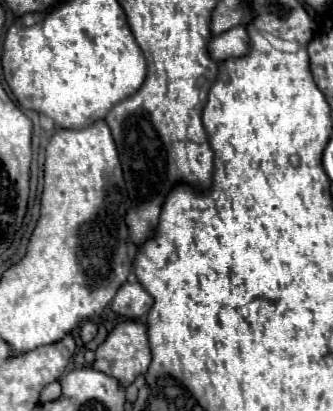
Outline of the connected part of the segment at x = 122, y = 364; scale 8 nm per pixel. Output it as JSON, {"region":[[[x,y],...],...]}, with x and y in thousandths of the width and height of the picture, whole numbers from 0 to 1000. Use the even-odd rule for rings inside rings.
{"region":[[[378,776],[360,781],[288,849],[282,898],[348,917],[372,942],[384,942],[408,912],[438,908],[450,873],[438,791]]]}

